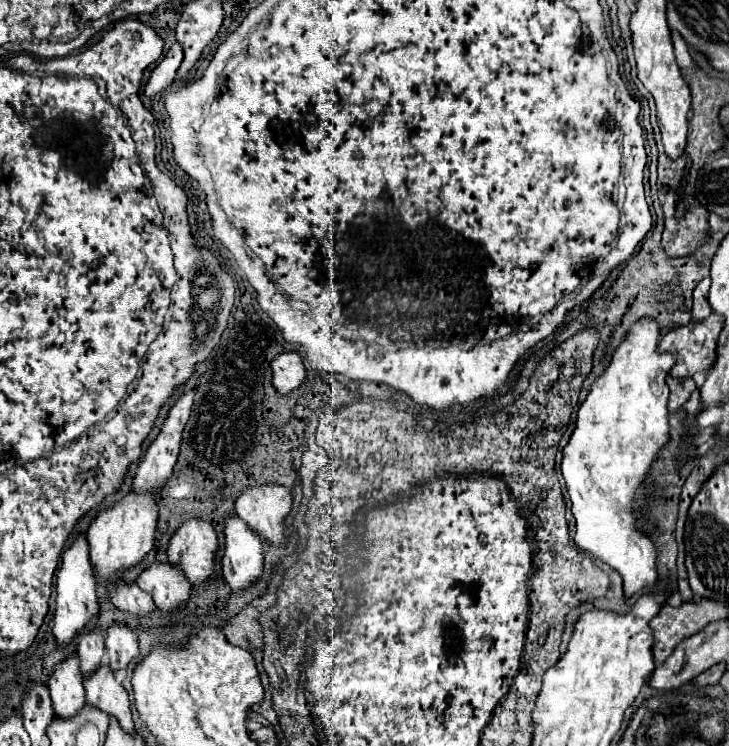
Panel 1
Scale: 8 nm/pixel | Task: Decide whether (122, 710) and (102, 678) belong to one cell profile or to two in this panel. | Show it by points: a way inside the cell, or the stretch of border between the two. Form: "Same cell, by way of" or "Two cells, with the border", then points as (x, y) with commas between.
Same cell, by way of (109, 696)

